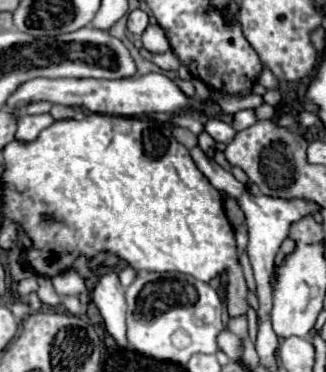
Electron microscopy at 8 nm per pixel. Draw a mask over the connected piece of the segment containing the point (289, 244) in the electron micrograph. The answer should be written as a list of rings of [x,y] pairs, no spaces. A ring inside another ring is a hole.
[[[286,238],[284,242],[282,242],[282,246],[280,246],[280,250],[278,250],[278,254],[276,254],[276,260],[274,260],[274,264],[276,266],[280,266],[280,264],[284,264],[284,258],[288,256],[288,254],[292,254],[296,250],[296,244],[290,240],[290,238]]]

